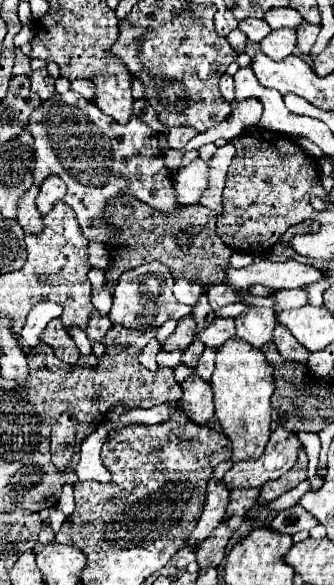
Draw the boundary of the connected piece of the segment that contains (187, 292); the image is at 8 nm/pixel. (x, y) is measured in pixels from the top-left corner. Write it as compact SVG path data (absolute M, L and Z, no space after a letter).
M175 279L175 297L179 303L185 303L185 305L195 305L199 301L199 297L207 291L205 285L199 285L199 283L191 283L187 279Z

